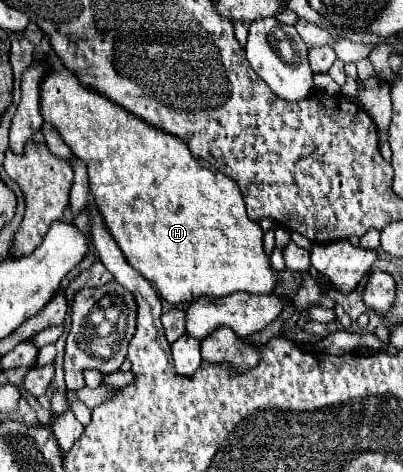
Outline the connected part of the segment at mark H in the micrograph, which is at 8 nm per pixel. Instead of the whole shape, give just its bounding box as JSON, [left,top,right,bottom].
[41,67,275,305]

